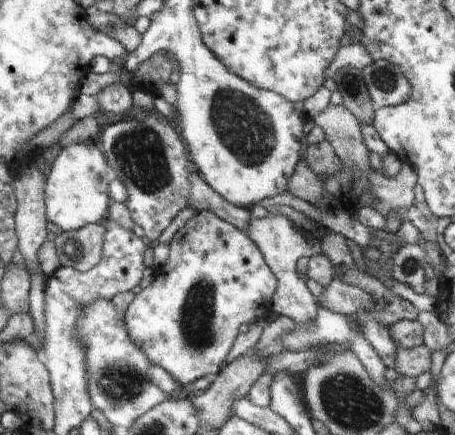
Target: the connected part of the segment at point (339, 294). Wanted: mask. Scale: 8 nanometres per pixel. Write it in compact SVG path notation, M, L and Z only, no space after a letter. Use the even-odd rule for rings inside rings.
M333 279L325 287L318 304L331 312L353 316L361 307L373 310L374 301L363 289L345 284L341 279Z

